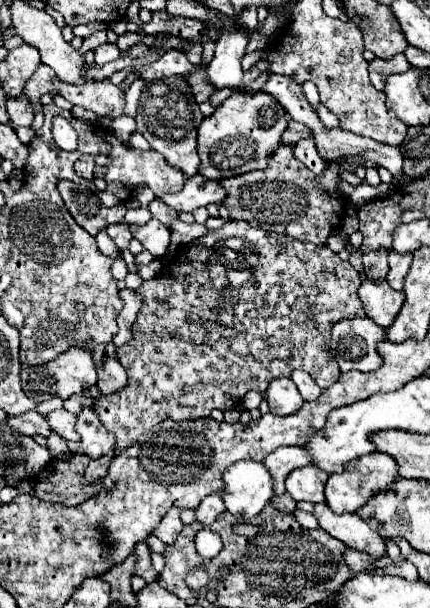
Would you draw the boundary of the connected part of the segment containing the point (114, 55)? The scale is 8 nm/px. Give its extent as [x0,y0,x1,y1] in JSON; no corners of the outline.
[95,43,121,65]

